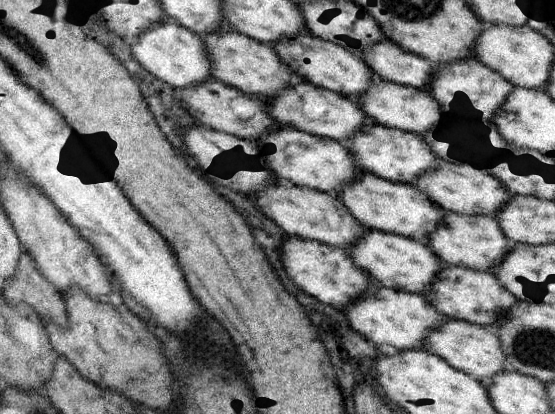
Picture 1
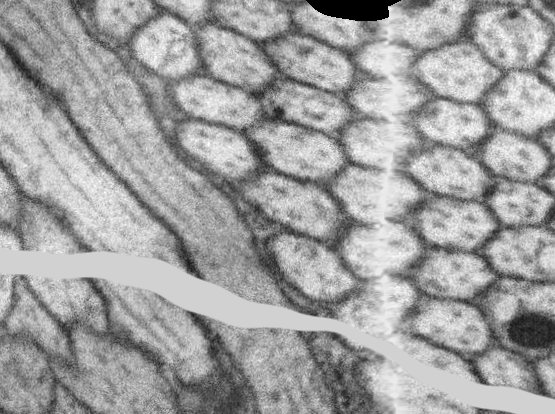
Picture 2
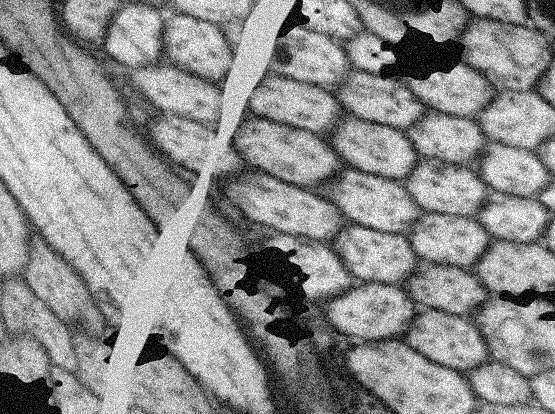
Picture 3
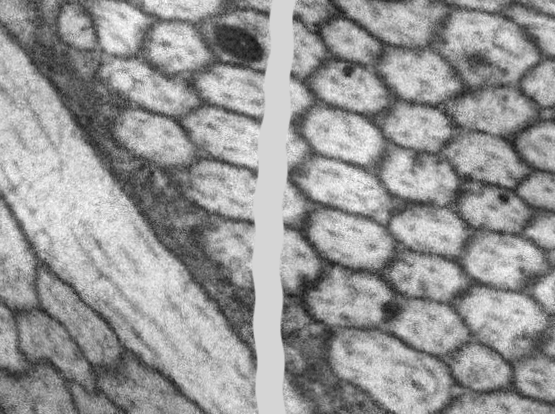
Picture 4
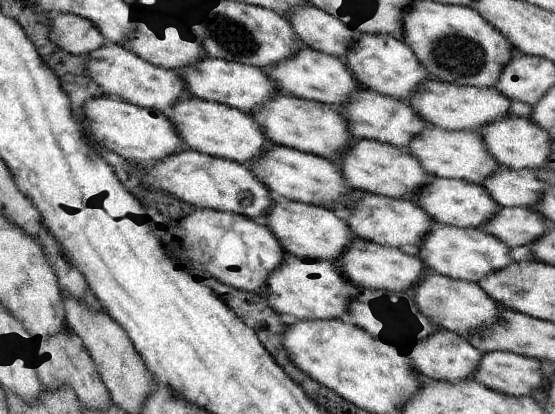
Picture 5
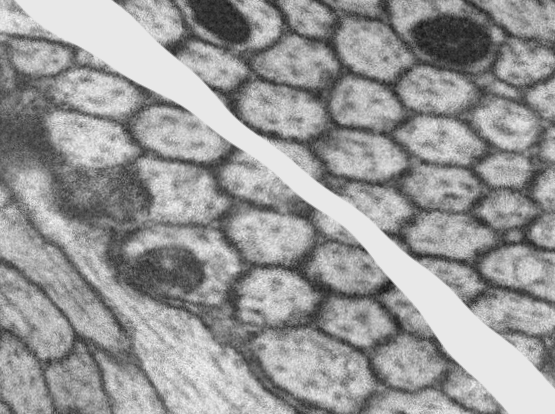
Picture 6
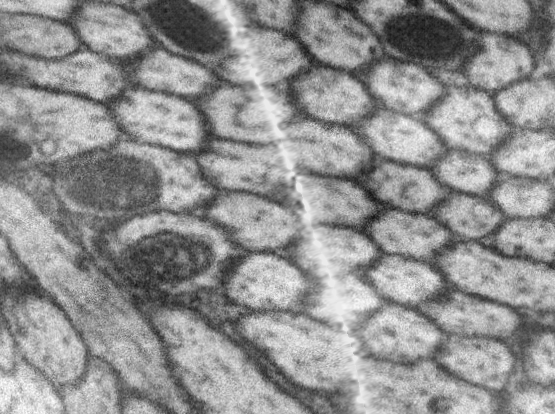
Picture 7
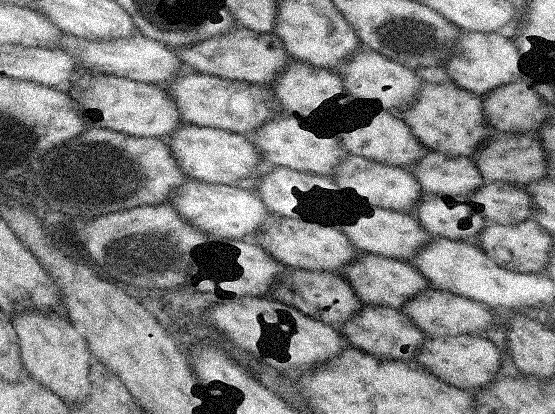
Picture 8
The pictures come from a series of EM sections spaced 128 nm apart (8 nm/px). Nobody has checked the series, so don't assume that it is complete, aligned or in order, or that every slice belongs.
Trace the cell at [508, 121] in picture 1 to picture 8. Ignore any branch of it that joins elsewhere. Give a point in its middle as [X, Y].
[368, 76]

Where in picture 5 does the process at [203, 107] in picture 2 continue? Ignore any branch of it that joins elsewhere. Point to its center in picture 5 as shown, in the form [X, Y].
[124, 76]

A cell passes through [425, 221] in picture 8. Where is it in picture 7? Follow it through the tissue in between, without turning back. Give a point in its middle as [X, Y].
[470, 218]

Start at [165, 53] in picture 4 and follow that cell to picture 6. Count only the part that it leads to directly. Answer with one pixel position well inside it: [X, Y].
[153, 15]

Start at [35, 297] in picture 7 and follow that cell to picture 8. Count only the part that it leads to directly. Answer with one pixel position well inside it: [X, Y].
[55, 352]

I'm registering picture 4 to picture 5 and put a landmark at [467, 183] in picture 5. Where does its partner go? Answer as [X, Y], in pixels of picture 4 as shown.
[479, 184]

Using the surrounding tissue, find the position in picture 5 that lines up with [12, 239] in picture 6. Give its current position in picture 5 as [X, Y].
[25, 224]

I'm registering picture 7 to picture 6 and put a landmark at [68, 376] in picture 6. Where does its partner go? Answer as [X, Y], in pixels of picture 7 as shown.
[72, 379]

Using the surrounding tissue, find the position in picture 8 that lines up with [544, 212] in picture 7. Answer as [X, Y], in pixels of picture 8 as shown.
[546, 218]

